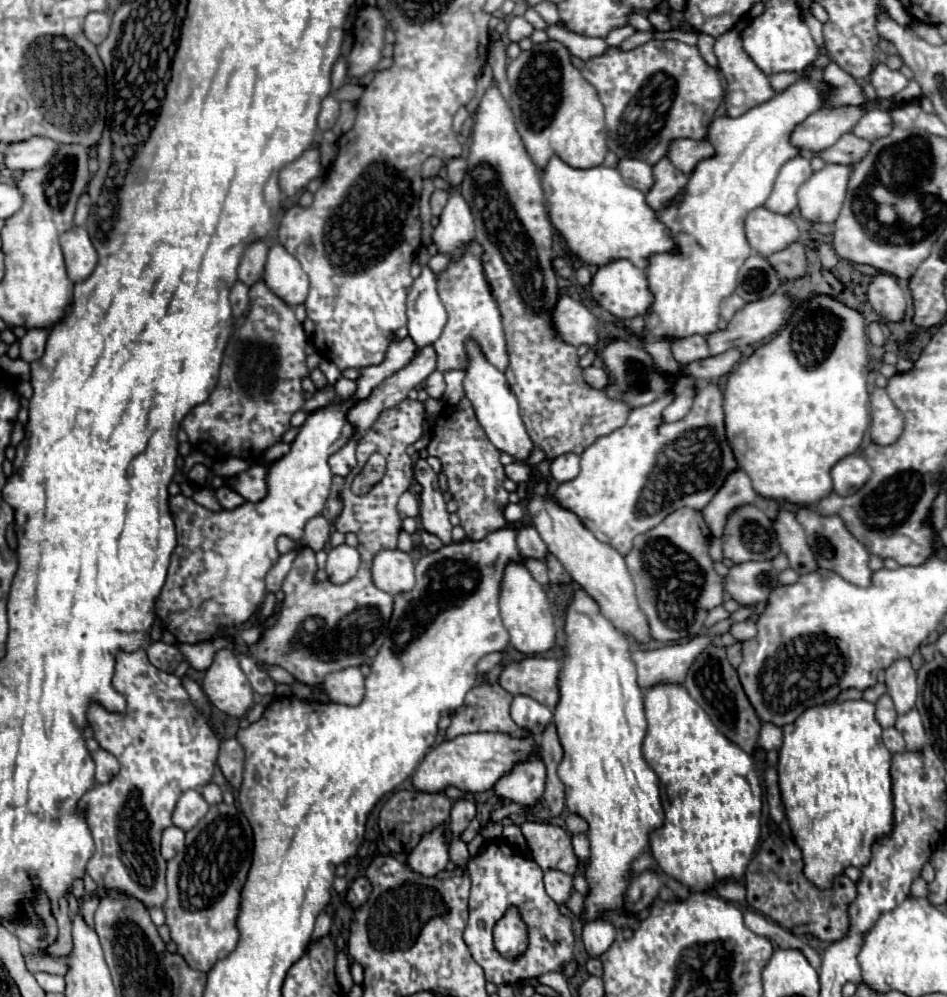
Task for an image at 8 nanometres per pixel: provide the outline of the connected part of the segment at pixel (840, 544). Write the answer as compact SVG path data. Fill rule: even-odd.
M798 507L796 519L798 519L798 523L804 527L804 531L806 531L806 539L808 539L808 545L810 545L814 557L816 557L818 567L830 569L830 571L838 573L840 577L844 577L846 581L850 581L850 583L854 583L854 585L860 585L860 587L870 585L872 571L870 571L870 567L868 567L868 551L866 551L864 545L846 529L846 525L844 525L844 521L840 519L840 515L820 515L820 513L814 511L814 509Z

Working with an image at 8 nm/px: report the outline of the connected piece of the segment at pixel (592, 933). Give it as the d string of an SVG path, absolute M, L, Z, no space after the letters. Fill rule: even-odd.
M604 917L586 923L582 933L586 953L590 957L600 957L602 953L606 953L612 947L612 943L618 939L618 931L620 929L616 929L616 925Z

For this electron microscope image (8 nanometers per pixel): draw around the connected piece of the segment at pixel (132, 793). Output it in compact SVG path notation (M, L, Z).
M144 647L132 653L122 649L118 651L112 685L118 693L126 697L128 711L112 713L100 703L92 703L88 707L86 719L90 729L94 731L94 739L98 741L98 745L118 759L120 771L108 783L92 787L78 801L78 811L84 815L94 837L96 853L92 857L92 865L102 877L102 887L120 889L132 897L140 897L140 901L144 901L144 905L148 907L160 907L166 901L166 861L160 855L162 831L172 825L170 817L180 793L188 789L200 789L210 783L218 755L218 737L214 735L208 719L192 705L186 689L182 687L182 681L174 673L156 669L148 661Z

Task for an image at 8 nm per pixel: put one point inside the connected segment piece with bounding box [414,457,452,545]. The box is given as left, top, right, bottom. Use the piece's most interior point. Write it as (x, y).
(433, 513)

